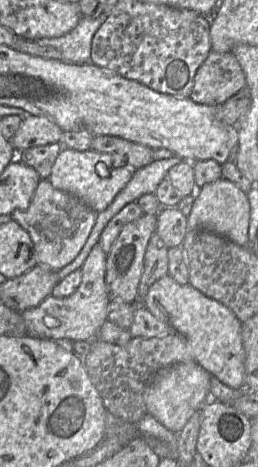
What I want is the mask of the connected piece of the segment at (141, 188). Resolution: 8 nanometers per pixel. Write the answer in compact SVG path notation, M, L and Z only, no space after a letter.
M174 156L170 159L153 161L135 170L131 180L107 209L97 213L96 223L77 257L70 264L57 271L60 281L71 272L82 267L95 244L99 242L100 235L106 225L125 205L136 202L144 194L154 194L161 181L166 178L169 170L182 161L184 161L182 158Z

